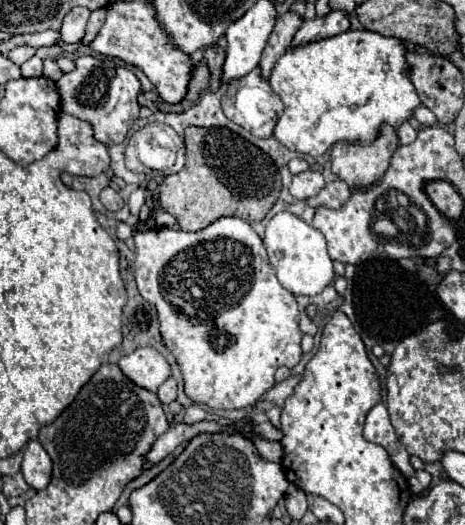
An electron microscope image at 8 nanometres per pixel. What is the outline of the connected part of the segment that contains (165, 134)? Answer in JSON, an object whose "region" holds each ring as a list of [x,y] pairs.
{"region":[[[148,123],[138,129],[126,149],[126,167],[138,173],[160,171],[172,175],[184,169],[184,141],[164,123]]]}

